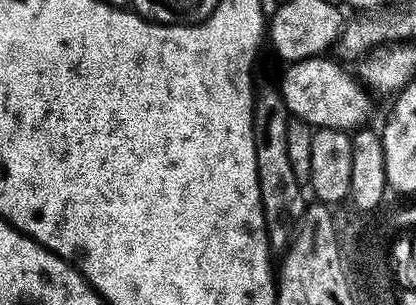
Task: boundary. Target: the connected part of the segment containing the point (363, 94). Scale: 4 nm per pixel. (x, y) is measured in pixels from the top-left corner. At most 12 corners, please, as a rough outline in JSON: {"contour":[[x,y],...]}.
{"contour":[[339,62],[285,66],[280,88],[291,118],[353,131],[370,97]]}

